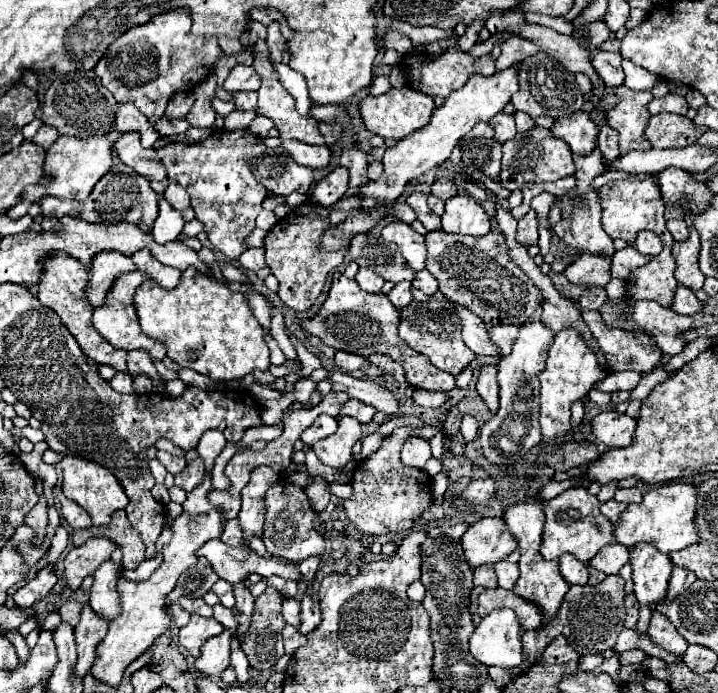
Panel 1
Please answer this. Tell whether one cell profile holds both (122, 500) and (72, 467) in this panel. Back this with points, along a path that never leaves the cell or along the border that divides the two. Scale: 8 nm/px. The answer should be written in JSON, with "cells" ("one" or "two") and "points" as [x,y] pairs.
{"cells":"one","points":[[111,494],[104,484]]}

